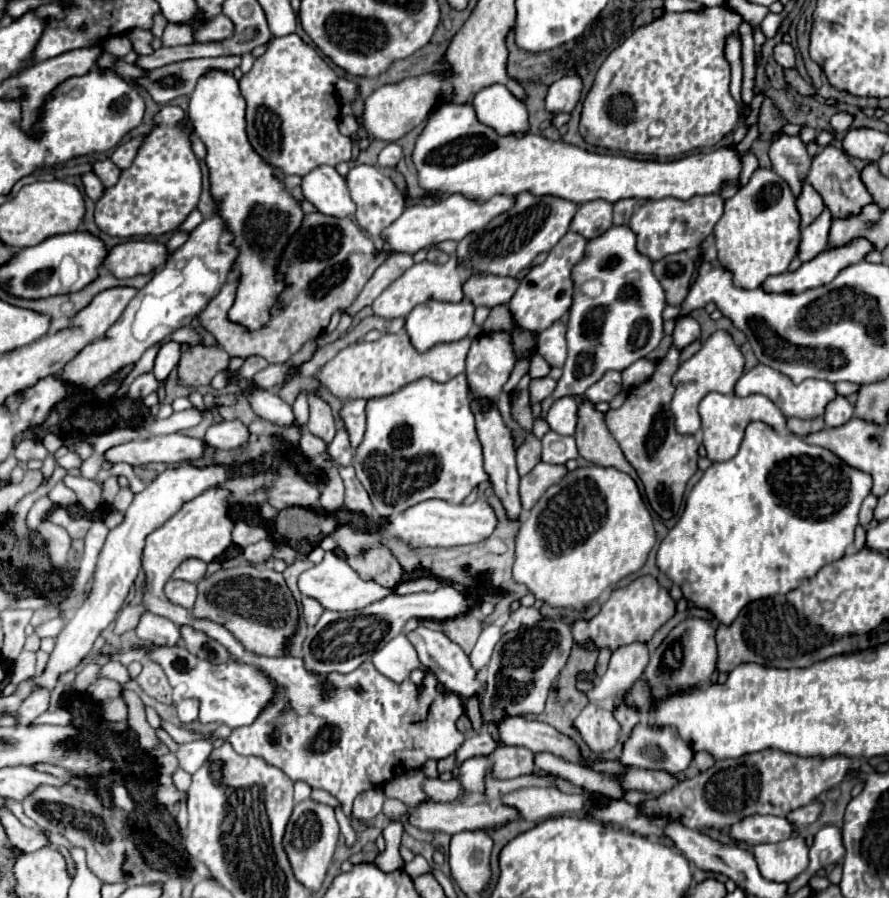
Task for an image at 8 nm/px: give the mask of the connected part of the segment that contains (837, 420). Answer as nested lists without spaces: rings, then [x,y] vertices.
[[[838,395],[834,397],[828,405],[826,405],[826,413],[824,413],[824,421],[826,427],[838,427],[844,425],[846,421],[850,421],[854,417],[854,407],[848,403],[846,397]]]

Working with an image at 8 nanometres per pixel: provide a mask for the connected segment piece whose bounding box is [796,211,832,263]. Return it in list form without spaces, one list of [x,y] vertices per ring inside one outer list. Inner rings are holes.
[[[822,211],[822,215],[818,217],[818,221],[814,221],[814,225],[808,225],[806,229],[802,229],[800,245],[798,245],[798,253],[796,253],[802,263],[814,259],[818,253],[822,253],[826,249],[830,225],[832,225],[830,213]]]

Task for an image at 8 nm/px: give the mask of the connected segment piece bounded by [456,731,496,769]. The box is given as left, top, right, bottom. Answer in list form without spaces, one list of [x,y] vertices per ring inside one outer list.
[[[486,731],[484,733],[478,733],[474,737],[468,737],[462,747],[456,751],[456,767],[460,769],[460,765],[470,759],[470,757],[476,757],[476,755],[486,755],[486,753],[492,753],[496,749],[496,743],[492,737],[486,737]]]

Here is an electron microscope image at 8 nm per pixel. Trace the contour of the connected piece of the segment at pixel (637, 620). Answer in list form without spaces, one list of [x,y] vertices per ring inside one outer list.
[[[640,577],[636,581],[632,581],[628,587],[624,589],[616,589],[612,591],[612,595],[608,597],[608,601],[602,605],[600,613],[590,619],[590,621],[576,621],[572,625],[572,633],[576,643],[588,643],[594,641],[598,649],[602,647],[610,647],[612,651],[616,647],[640,641],[646,643],[652,639],[652,635],[668,621],[674,617],[676,611],[676,603],[670,597],[670,593],[658,585],[658,581],[654,577]]]

